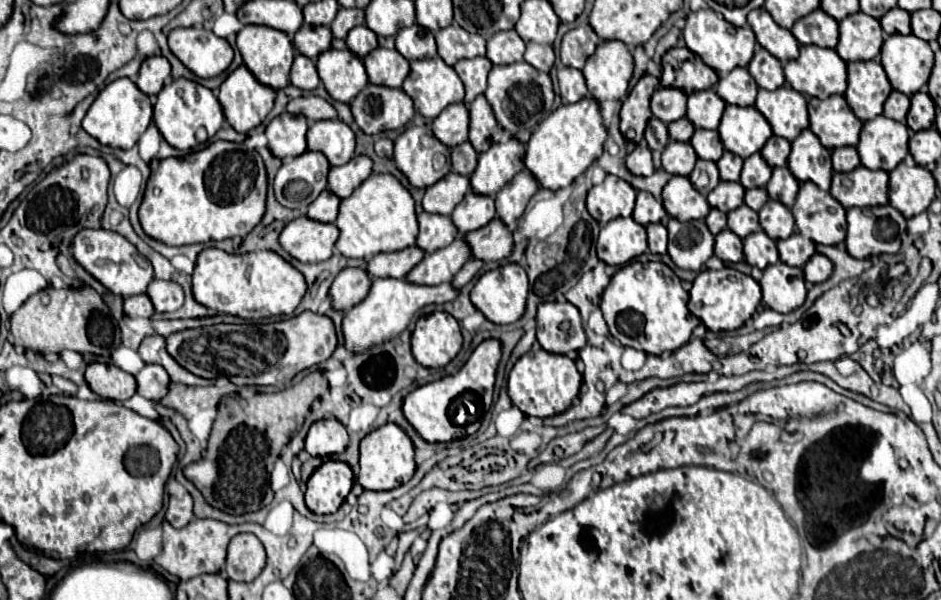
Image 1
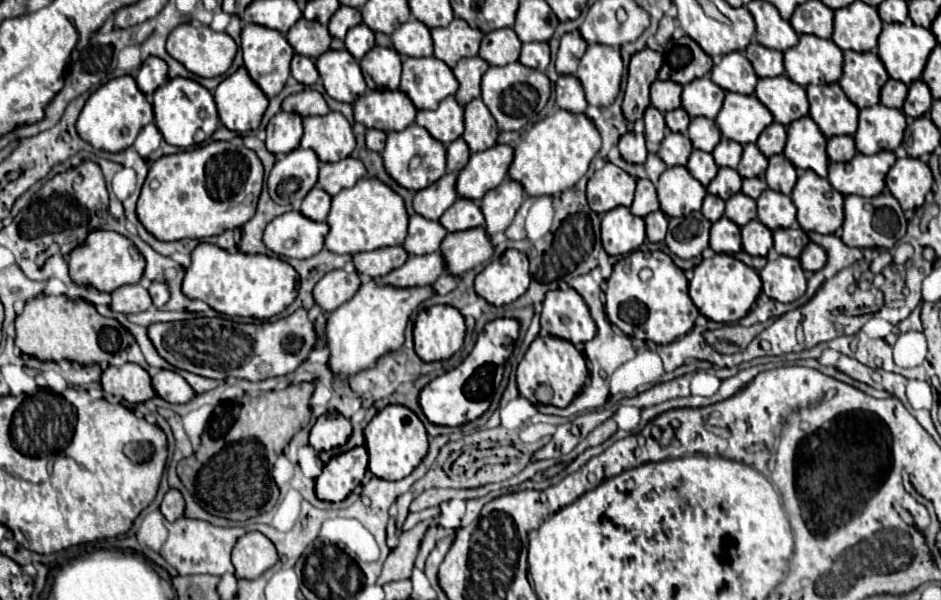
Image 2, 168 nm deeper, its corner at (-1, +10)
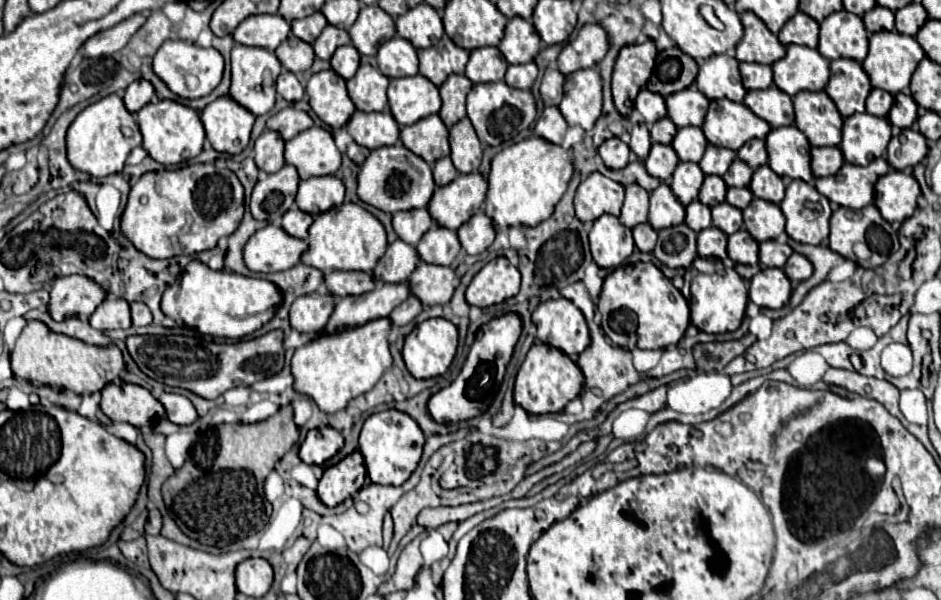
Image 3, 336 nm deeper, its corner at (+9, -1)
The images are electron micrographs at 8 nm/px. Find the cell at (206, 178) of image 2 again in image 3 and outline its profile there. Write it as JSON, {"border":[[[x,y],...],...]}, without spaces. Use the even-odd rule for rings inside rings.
{"border":[[[215,162],[147,172],[129,192],[129,202],[121,216],[121,230],[149,258],[203,252],[215,248],[221,236],[237,230],[245,212],[243,198],[243,186],[235,172]]]}

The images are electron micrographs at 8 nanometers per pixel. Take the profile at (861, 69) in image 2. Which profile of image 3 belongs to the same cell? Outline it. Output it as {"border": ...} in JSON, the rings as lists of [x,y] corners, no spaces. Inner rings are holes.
{"border":[[[839,58],[839,60],[833,60],[831,62],[831,78],[829,78],[829,84],[825,88],[825,92],[829,94],[829,98],[835,102],[837,110],[847,118],[855,112],[865,112],[865,100],[871,92],[871,80],[867,76],[867,72],[863,70],[863,66],[855,60],[847,60],[847,58]]]}

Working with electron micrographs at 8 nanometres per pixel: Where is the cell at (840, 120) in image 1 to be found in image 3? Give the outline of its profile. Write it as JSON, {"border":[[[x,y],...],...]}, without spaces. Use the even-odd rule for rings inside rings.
{"border":[[[799,92],[797,96],[793,96],[793,104],[795,104],[795,126],[807,136],[811,146],[839,146],[843,116],[839,114],[837,106],[825,92]]]}

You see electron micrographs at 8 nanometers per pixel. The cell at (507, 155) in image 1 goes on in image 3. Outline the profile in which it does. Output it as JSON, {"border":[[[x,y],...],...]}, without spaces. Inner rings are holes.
{"border":[[[459,174],[453,182],[433,192],[427,208],[437,224],[457,230],[463,222],[481,210],[485,196],[487,178],[483,174]]]}

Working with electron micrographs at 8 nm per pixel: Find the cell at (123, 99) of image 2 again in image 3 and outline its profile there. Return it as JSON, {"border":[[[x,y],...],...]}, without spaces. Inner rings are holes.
{"border":[[[109,94],[93,104],[89,104],[83,112],[77,114],[73,124],[67,130],[67,158],[69,162],[91,176],[107,176],[123,170],[123,164],[129,152],[141,144],[139,124],[133,114],[125,108],[123,100],[117,94]],[[123,128],[131,128],[133,134],[125,136]]]}

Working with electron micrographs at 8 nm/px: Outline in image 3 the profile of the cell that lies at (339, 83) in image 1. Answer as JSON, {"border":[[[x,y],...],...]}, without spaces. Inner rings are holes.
{"border":[[[335,70],[313,74],[305,86],[305,92],[309,94],[309,104],[315,114],[331,128],[343,128],[355,112],[345,80]]]}

